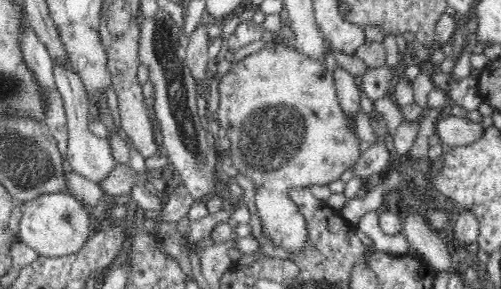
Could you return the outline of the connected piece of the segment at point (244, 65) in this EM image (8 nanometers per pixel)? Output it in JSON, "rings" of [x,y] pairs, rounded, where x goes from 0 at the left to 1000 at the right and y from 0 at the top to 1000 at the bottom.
{"rings":[[[533,149],[525,166],[509,183],[489,183],[489,197],[481,197],[479,211],[463,211],[459,239],[449,239],[449,253],[441,253],[441,266],[433,266],[433,363],[431,415],[441,443],[449,446],[449,460],[459,481],[459,519],[451,540],[459,543],[467,578],[493,616],[509,623],[511,647],[511,716],[515,744],[523,768],[523,792],[531,806],[535,827],[543,827],[553,851],[577,862],[583,875],[601,875],[601,862],[609,862],[609,848],[617,844],[617,810],[613,810],[613,768],[601,751],[595,723],[573,692],[577,657],[593,644],[619,647],[623,640],[657,640],[661,626],[673,626],[693,592],[697,578],[717,550],[717,488],[705,443],[697,436],[697,412],[689,401],[689,384],[681,374],[679,349],[673,336],[671,298],[667,294],[667,266],[663,246],[649,246],[647,215],[619,201],[613,187],[603,187],[585,159],[567,159],[565,152]]]}

